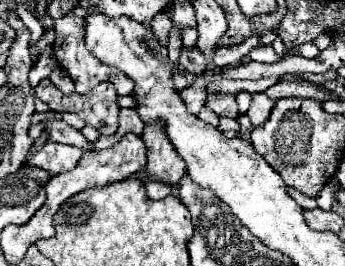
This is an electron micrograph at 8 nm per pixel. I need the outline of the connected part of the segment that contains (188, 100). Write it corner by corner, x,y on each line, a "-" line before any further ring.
203,75
195,77
193,85
185,87
181,91
181,99
183,99
183,103
191,115
197,115
203,109
205,97
207,97
207,93
205,93
205,77

